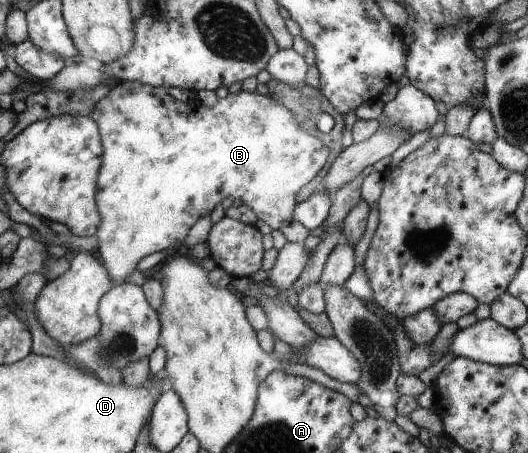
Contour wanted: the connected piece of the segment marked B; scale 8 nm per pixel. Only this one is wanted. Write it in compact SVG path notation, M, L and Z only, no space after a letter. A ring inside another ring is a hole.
M126 80L125 82L120 81L118 85L114 86L108 92L108 95L94 106L89 116L99 124L99 132L103 142L103 165L102 169L98 171L99 179L96 195L97 207L101 213L101 226L96 233L99 241L97 248L100 257L104 259L103 266L107 268L114 286L126 282L126 277L134 273L136 265L146 255L184 241L190 227L196 223L197 219L210 216L214 207L228 195L234 197L235 203L248 205L252 211L255 211L260 220L265 221L271 231L275 229L282 231L288 242L304 244L306 237L311 234L310 230L304 227L304 224L298 223L295 219L294 211L296 205L298 205L296 203L296 193L306 183L312 181L318 175L318 171L326 165L330 149L321 139L308 134L300 115L290 112L270 96L260 95L256 91L241 90L239 93L229 93L226 97L220 98L212 107L208 107L196 98L188 100L186 103L176 100L170 97L164 87L154 87L139 81Z

